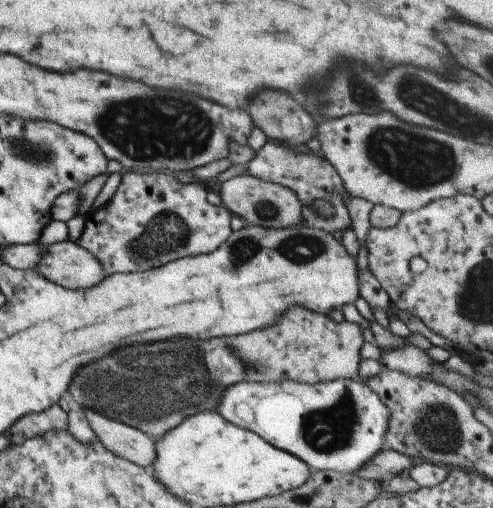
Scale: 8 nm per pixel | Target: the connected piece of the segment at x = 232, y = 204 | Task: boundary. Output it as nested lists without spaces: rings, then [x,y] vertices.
[[[248,173],[231,177],[221,182],[219,191],[222,205],[225,206],[233,216],[238,216],[244,223],[253,223],[261,227],[283,228],[295,224],[304,223],[303,211],[295,195],[285,189],[282,185],[261,181]]]

